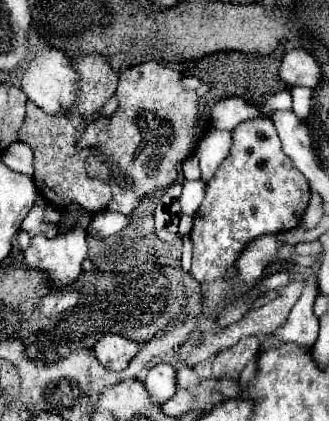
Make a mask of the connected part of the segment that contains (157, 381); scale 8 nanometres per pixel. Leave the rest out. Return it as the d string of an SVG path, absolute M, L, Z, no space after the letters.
M160 363L154 365L146 379L144 379L144 387L152 399L154 405L162 405L164 401L168 401L174 393L176 393L176 381L174 381L174 367Z

